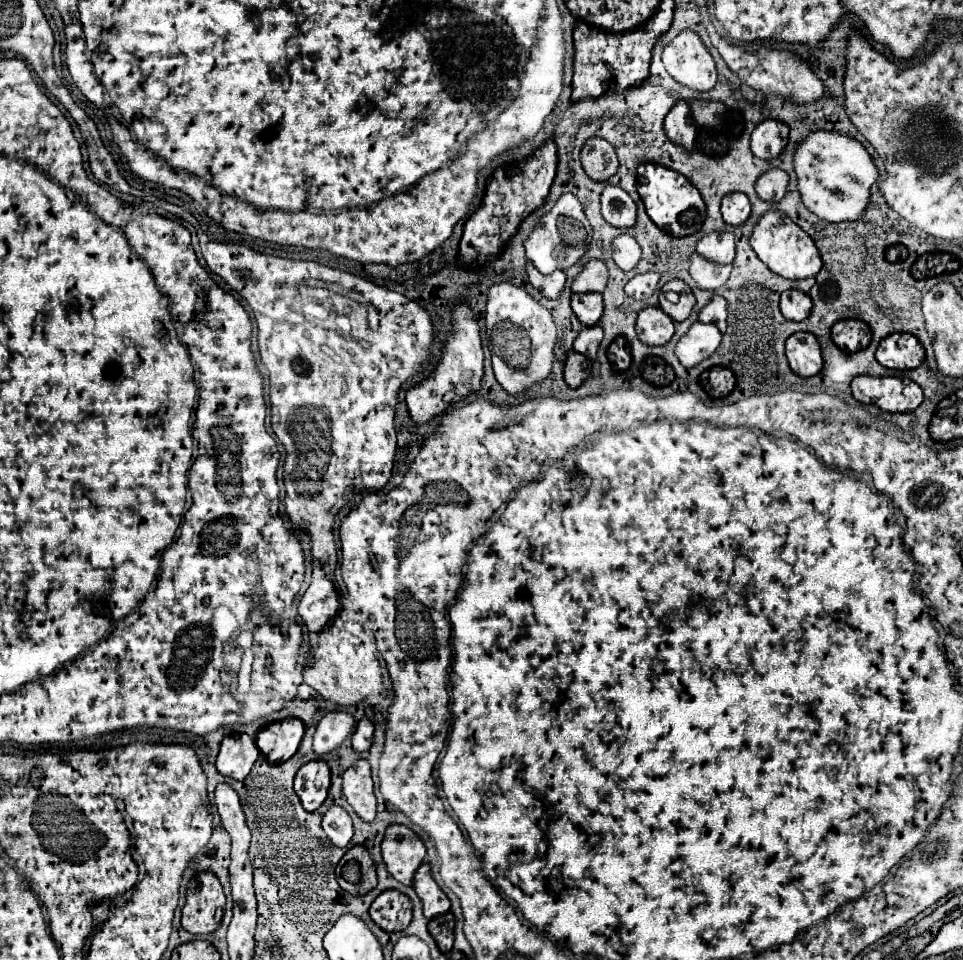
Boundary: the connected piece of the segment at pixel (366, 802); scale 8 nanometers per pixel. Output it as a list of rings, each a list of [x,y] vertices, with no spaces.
[[[358,760],[344,772],[344,796],[362,820],[372,822],[376,818],[376,798],[368,760]]]

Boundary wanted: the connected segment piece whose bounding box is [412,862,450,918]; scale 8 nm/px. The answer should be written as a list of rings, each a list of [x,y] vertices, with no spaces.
[[[426,862],[416,870],[412,886],[424,904],[424,916],[426,918],[436,918],[436,916],[446,914],[450,910],[450,900],[440,890],[440,886],[434,882],[434,878],[430,874],[430,866]]]

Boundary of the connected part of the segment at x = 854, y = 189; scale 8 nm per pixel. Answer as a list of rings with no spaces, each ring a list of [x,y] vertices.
[[[812,132],[794,154],[798,192],[810,212],[826,222],[858,220],[870,202],[870,188],[878,180],[878,168],[868,150],[854,138],[838,132]]]

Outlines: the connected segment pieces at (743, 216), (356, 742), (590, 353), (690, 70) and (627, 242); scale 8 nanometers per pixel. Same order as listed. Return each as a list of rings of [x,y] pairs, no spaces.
[[[732,192],[722,200],[722,216],[728,226],[742,226],[750,218],[750,200],[742,192]]]
[[[362,718],[352,734],[352,748],[356,752],[366,752],[370,750],[372,740],[374,740],[374,724],[368,718]]]
[[[596,326],[596,328],[584,328],[584,330],[578,334],[578,338],[574,340],[574,350],[576,350],[578,354],[584,354],[586,358],[594,360],[602,338],[604,338],[604,330],[602,330],[600,326]]]
[[[680,32],[662,54],[668,74],[682,86],[708,92],[716,84],[716,64],[696,32]]]
[[[624,234],[624,236],[618,236],[612,244],[614,244],[612,258],[618,264],[618,268],[624,270],[624,272],[634,270],[640,262],[640,256],[642,256],[642,250],[640,250],[638,242],[632,236]]]

